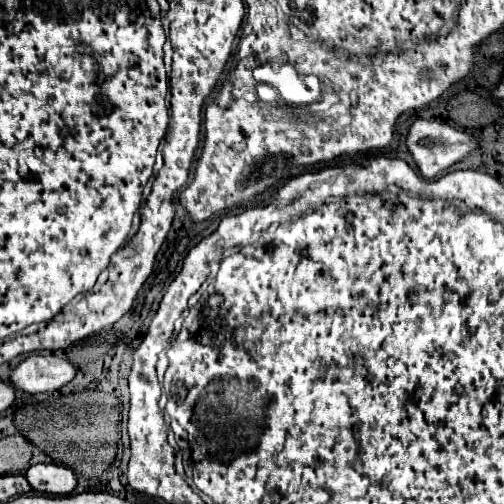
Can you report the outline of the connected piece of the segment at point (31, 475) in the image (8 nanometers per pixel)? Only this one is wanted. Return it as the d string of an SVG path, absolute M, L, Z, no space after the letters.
M62 464L30 466L26 472L26 478L34 490L46 492L46 494L56 494L56 496L72 494L78 484L76 474L68 466L62 466Z

